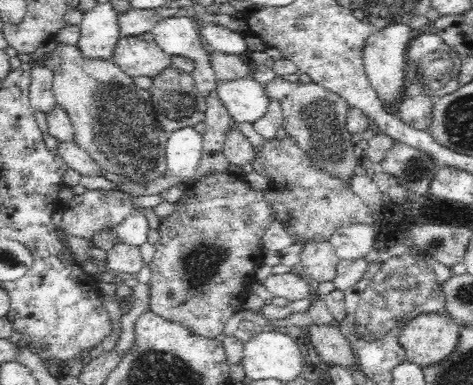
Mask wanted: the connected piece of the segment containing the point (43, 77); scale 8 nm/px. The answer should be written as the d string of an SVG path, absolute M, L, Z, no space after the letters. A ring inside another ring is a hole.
M36 64L32 66L29 90L30 105L35 112L39 111L47 116L48 113L54 111L54 107L57 105L52 92L54 74L42 66Z

